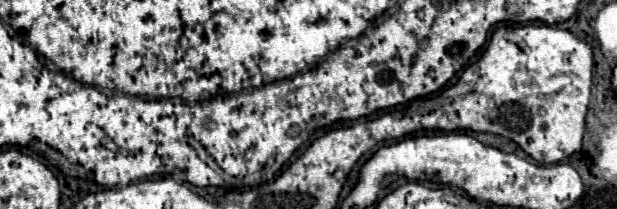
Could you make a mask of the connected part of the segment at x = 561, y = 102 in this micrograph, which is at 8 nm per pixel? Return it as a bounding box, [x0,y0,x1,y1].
[430,24,592,164]

